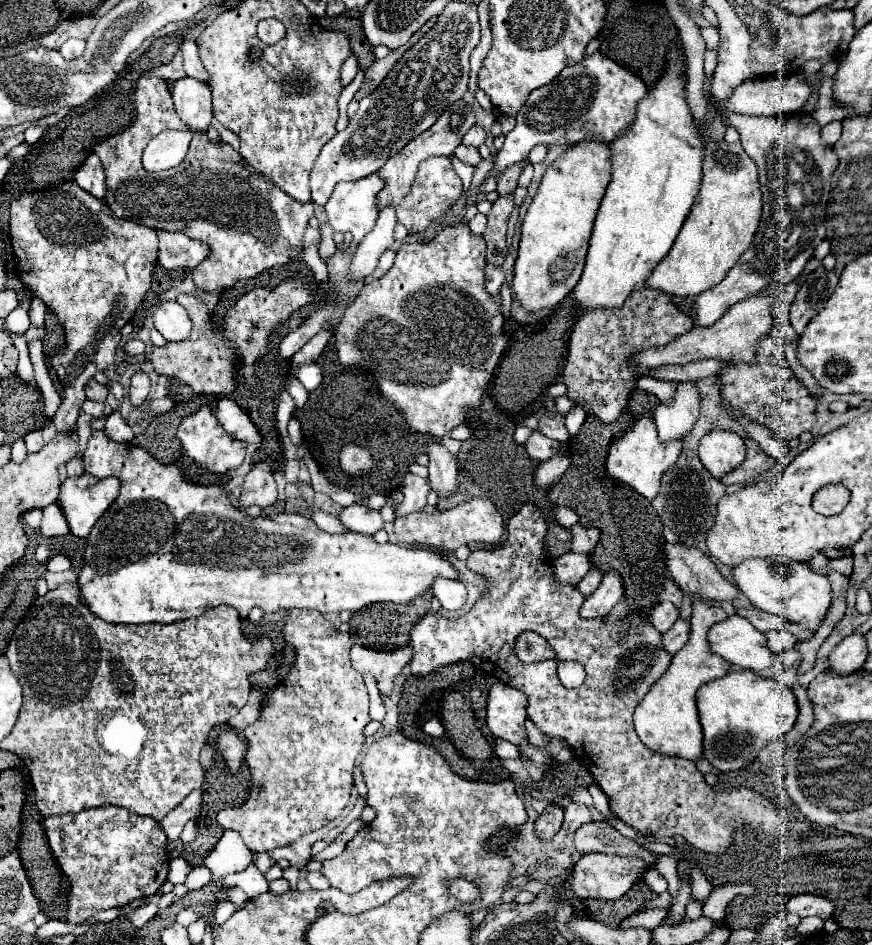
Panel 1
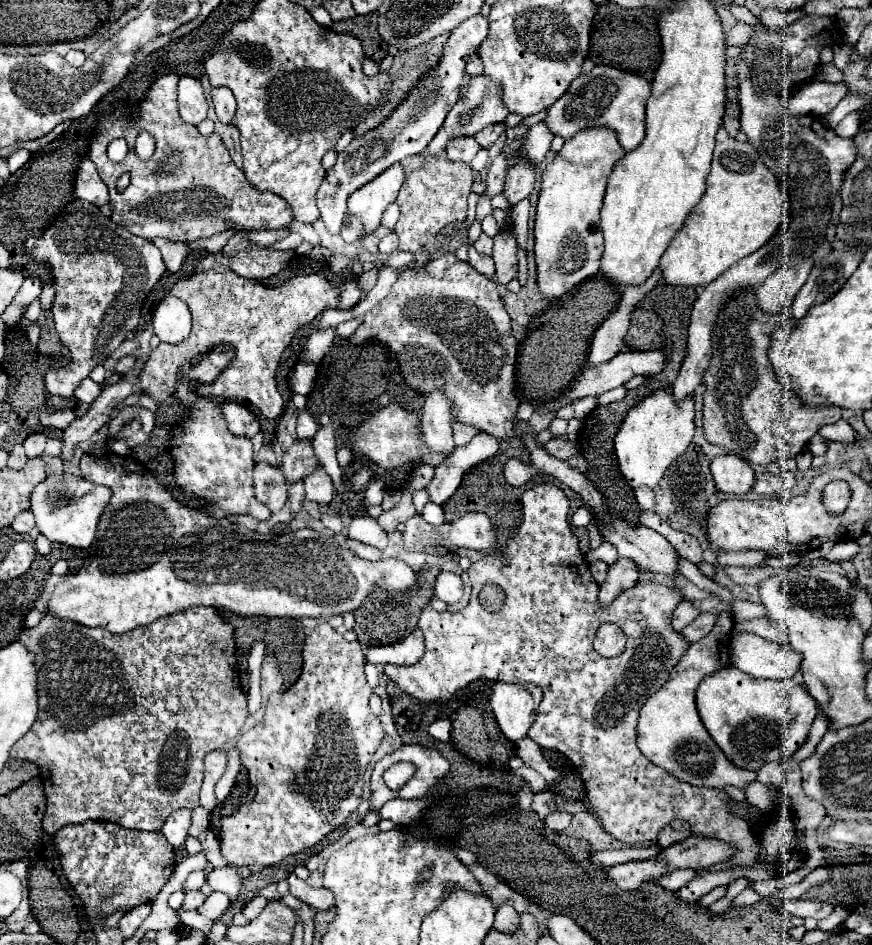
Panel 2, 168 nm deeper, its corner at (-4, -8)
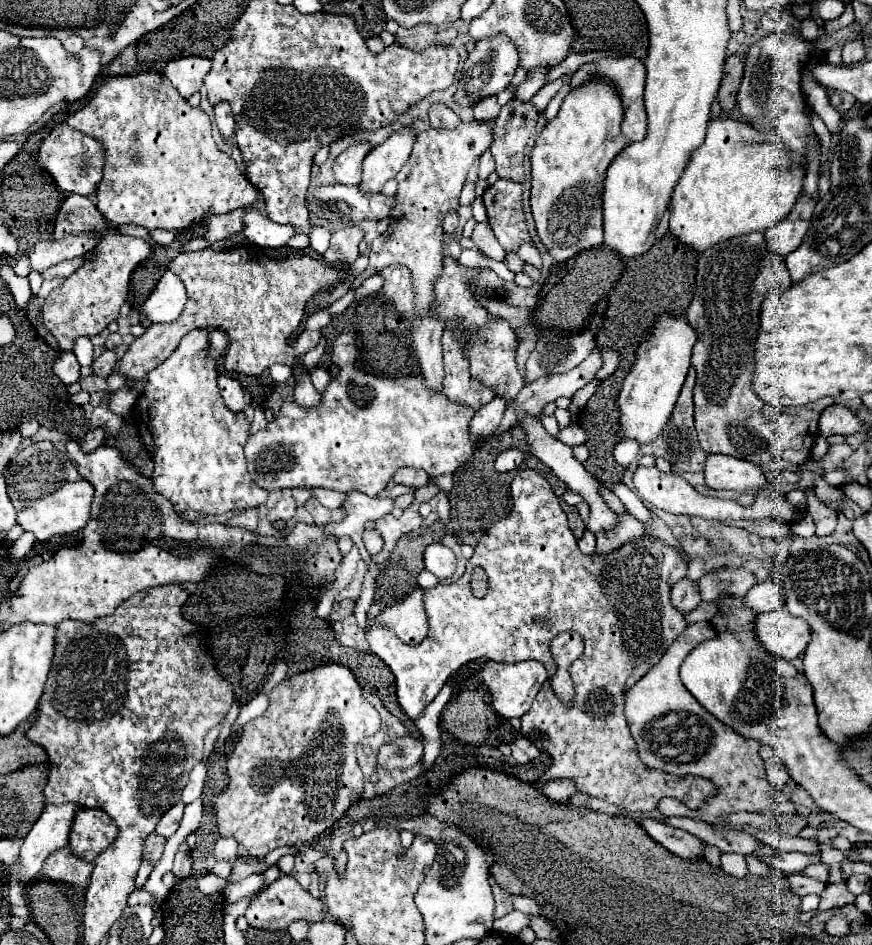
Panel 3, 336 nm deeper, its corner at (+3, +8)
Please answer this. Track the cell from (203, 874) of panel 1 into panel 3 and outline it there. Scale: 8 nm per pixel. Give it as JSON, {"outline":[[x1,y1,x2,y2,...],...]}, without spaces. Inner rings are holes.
{"outline":[[219,838,217,844,215,844,215,850,213,850,213,856,217,862,229,862,229,864,235,864,237,860,237,840,233,838]]}

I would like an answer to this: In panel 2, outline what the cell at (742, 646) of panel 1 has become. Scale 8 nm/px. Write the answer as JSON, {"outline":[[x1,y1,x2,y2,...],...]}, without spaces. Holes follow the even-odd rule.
{"outline":[[740,634,730,644,730,662,754,678,790,680,800,670,800,652,756,634]]}

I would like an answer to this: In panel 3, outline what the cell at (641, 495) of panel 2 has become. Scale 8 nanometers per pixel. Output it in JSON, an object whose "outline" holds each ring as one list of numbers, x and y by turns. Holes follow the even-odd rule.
{"outline":[[627,440,615,446,615,458,619,460,621,466,631,466,631,462,637,458,637,452,639,452,639,446,633,444,633,440]]}

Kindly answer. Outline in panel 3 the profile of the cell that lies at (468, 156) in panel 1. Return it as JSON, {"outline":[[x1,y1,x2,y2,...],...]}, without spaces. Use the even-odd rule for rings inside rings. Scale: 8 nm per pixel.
{"outline":[[433,104,429,108,429,122,435,130,441,130,441,128,457,128,461,124,461,118,447,106,443,104]]}

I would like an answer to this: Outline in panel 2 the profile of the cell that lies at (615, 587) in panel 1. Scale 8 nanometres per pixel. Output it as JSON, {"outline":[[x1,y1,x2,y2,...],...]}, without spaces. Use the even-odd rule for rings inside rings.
{"outline":[[618,558,618,560,608,568,608,576,606,576,604,584,600,586,600,594,598,594,600,604,606,606,606,604,610,604,620,592,624,592,626,588,632,588,632,584,638,582,638,574,640,574,640,568,636,566,634,560]]}

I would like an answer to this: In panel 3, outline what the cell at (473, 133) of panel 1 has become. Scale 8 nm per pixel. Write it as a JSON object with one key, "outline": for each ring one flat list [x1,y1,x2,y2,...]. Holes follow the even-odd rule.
{"outline":[[509,86,505,92,499,92,497,96,489,96,489,100,481,100,481,104,473,108,473,118,477,122,493,122,499,110,513,98,513,92,515,90]]}

